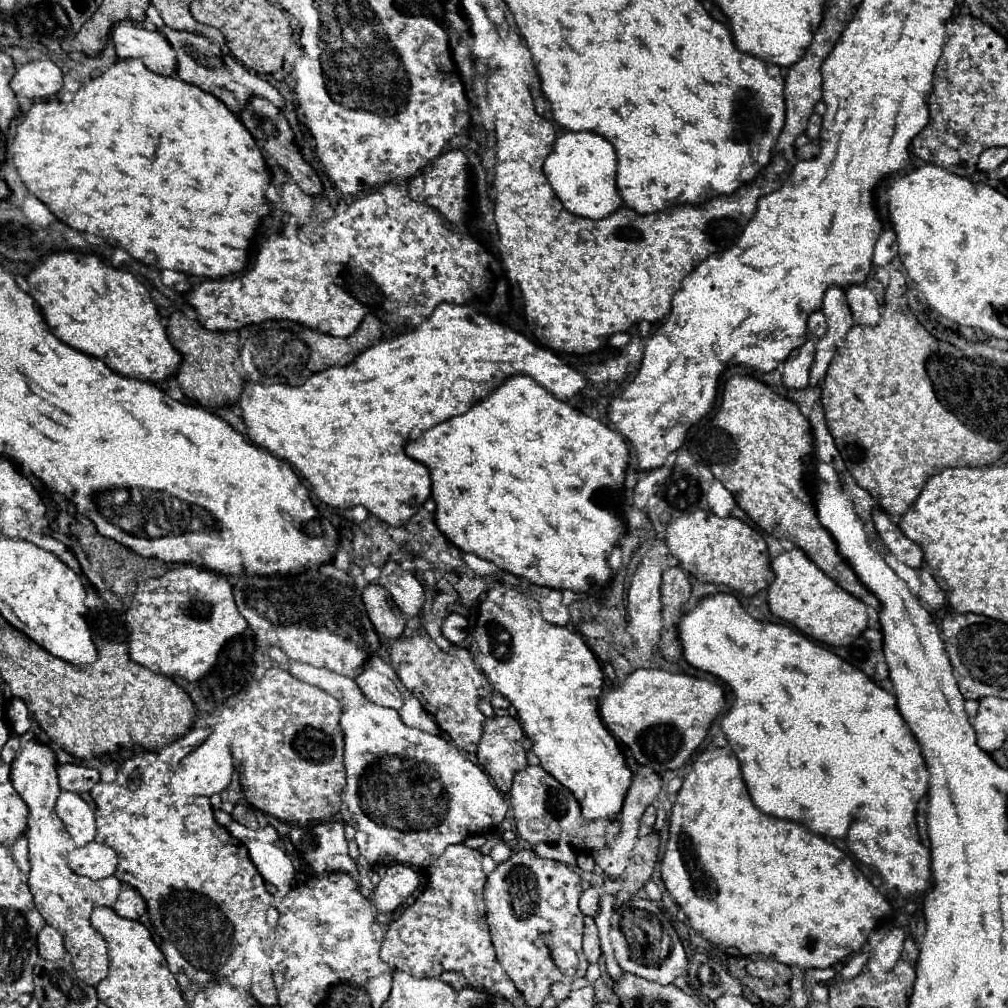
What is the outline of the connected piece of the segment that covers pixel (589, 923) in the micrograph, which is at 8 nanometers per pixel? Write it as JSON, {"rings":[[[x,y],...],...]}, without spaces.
{"rings":[[[583,917],[583,957],[585,961],[597,961],[599,957],[599,939],[597,939],[597,927],[591,917]]]}

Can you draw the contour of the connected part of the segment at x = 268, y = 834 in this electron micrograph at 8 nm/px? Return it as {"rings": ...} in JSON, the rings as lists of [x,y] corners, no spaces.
{"rings":[[[263,825],[263,827],[257,827],[255,829],[255,839],[257,841],[271,843],[271,841],[275,841],[275,837],[277,837],[277,833],[275,833],[275,829],[271,825]]]}

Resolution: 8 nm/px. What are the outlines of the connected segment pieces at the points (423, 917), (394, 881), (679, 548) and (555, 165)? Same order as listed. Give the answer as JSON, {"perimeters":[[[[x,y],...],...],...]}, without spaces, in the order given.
{"perimeters":[[[[465,843],[449,845],[445,853],[431,865],[431,887],[427,887],[413,905],[409,905],[401,917],[393,919],[387,925],[385,939],[379,949],[379,957],[391,969],[403,969],[411,975],[431,975],[437,977],[441,971],[459,971],[467,981],[475,981],[473,987],[489,989],[501,993],[505,999],[519,997],[509,975],[503,971],[499,961],[495,959],[495,949],[491,945],[491,933],[485,919],[485,903],[483,903],[483,889],[485,889],[485,873],[481,871],[481,853],[477,849],[467,847]]],[[[395,863],[381,877],[375,889],[373,905],[379,911],[391,911],[403,903],[403,899],[415,889],[415,885],[417,885],[415,871],[407,863]]],[[[693,509],[665,523],[663,541],[681,569],[699,581],[725,585],[746,598],[767,589],[773,581],[763,539],[737,517],[717,517],[709,509]]],[[[563,129],[543,163],[543,177],[553,193],[561,199],[563,209],[577,217],[601,219],[617,205],[611,169],[615,169],[615,149],[607,139],[593,131]]]]}

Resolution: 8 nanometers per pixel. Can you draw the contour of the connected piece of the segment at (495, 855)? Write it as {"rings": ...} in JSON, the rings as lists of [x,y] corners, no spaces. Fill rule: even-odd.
{"rings":[[[499,841],[493,849],[491,849],[491,859],[495,861],[495,863],[503,863],[507,857],[509,857],[509,847],[503,843],[503,841]]]}

